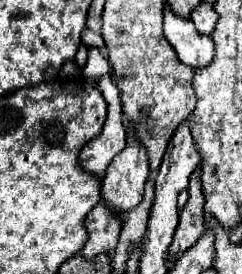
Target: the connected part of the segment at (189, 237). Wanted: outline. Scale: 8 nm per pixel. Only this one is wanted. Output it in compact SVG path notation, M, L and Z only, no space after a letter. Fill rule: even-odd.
M199 164L199 168L195 168L189 182L189 200L185 208L179 212L179 226L169 246L169 254L179 256L201 238L205 230L203 204L205 200L203 200L203 190L201 190L201 164Z

